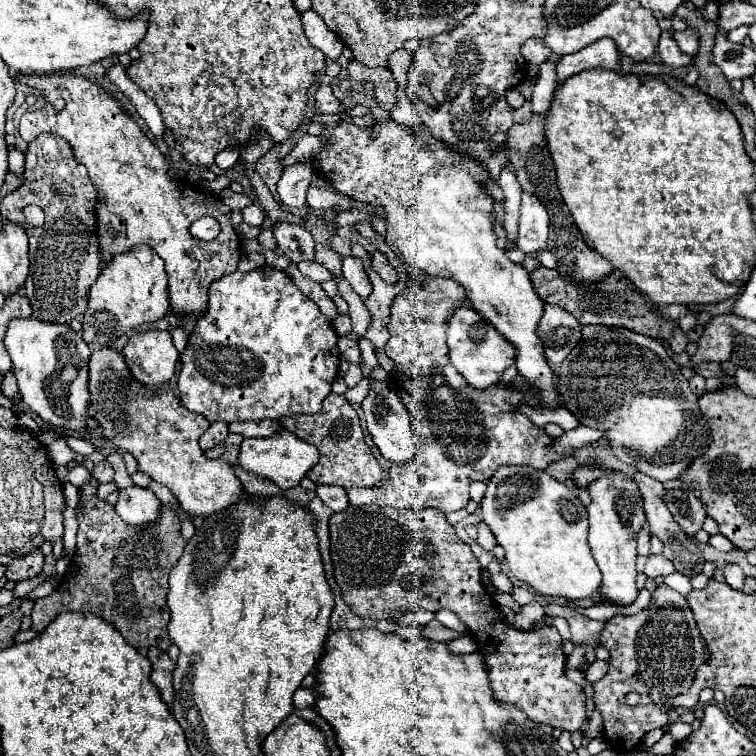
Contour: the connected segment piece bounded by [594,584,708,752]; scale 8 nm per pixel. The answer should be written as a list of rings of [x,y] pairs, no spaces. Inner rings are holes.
[[[660,584],[652,592],[652,602],[642,612],[612,616],[600,634],[600,644],[610,652],[610,660],[606,676],[594,682],[594,704],[602,712],[606,740],[610,740],[614,750],[628,752],[640,746],[648,730],[668,724],[670,704],[664,698],[690,690],[694,672],[708,660],[706,644],[686,598],[666,584]],[[628,692],[638,692],[642,702],[628,706],[624,702]]]

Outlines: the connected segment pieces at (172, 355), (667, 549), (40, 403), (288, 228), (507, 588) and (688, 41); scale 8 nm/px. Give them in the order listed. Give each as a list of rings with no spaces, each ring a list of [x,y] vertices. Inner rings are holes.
[[[144,330],[128,338],[122,350],[134,378],[148,386],[162,386],[174,376],[178,350],[168,330]]]
[[[640,472],[634,474],[634,480],[638,482],[638,488],[640,488],[642,496],[644,496],[644,510],[646,510],[646,518],[648,518],[648,524],[650,524],[650,532],[652,532],[654,536],[658,536],[658,538],[664,542],[664,556],[674,564],[676,572],[680,572],[680,574],[684,574],[684,576],[688,576],[688,578],[700,574],[702,568],[704,568],[702,552],[700,552],[698,544],[692,542],[692,538],[688,538],[688,536],[680,530],[680,526],[676,526],[676,522],[674,522],[670,510],[664,506],[664,502],[662,502],[664,486],[662,486],[660,482],[656,482],[654,478],[648,478],[646,474],[640,474]]]
[[[30,316],[8,322],[2,342],[12,358],[12,372],[26,408],[54,428],[82,430],[88,418],[88,358],[92,354],[82,336],[68,324],[40,322]]]
[[[276,222],[272,226],[272,234],[278,242],[278,248],[294,264],[302,260],[314,260],[314,238],[306,228],[290,222]]]
[[[500,572],[498,574],[493,574],[492,584],[493,586],[499,590],[502,593],[509,593],[512,591],[513,585],[511,584],[511,581],[507,576],[504,576],[505,574]]]
[[[686,28],[686,30],[682,30],[682,32],[674,32],[674,40],[678,42],[678,46],[680,46],[682,52],[686,52],[686,54],[690,54],[690,56],[696,56],[696,52],[698,52],[698,42],[700,42],[696,30]]]

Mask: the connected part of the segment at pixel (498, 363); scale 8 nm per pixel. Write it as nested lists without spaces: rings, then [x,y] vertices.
[[[460,306],[452,314],[448,322],[448,350],[452,364],[474,388],[494,386],[502,378],[502,372],[516,360],[514,346],[470,306]]]

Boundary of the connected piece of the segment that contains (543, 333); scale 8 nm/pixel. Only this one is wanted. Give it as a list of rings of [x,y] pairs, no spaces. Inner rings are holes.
[[[544,306],[544,316],[536,332],[544,344],[544,356],[550,364],[560,364],[570,354],[580,340],[580,328],[582,324],[566,310],[560,310],[560,306]]]

